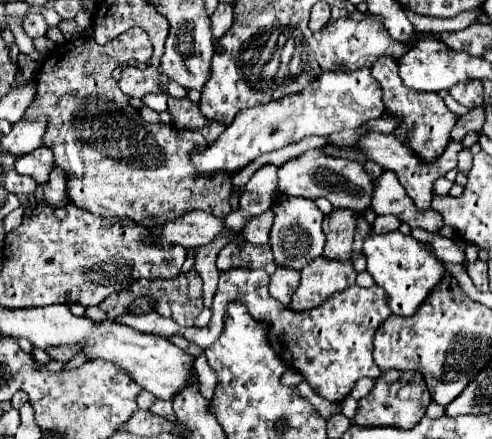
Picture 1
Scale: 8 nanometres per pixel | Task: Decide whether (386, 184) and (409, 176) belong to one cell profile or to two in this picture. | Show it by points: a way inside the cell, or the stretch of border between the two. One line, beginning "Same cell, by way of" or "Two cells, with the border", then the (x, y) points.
Two cells, with the border (385, 170), (394, 171), (397, 174), (401, 185), (405, 187), (409, 197), (413, 198), (415, 205), (421, 211), (431, 208)

